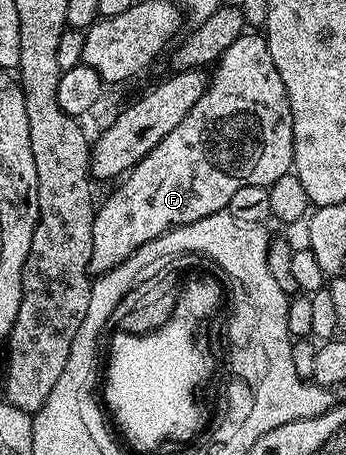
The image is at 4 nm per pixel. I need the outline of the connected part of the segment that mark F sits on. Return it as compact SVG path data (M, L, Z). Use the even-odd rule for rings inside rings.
M247 32L238 37L236 44L231 44L228 50L224 52L224 56L220 56L218 61L214 63L212 77L209 79L204 96L200 96L200 100L196 100L196 104L192 104L192 110L188 112L188 116L184 116L184 120L180 120L180 124L176 124L176 128L172 128L172 132L168 132L168 136L164 136L164 140L160 140L160 144L156 144L156 148L152 148L152 152L148 152L148 156L144 156L144 160L140 160L130 169L130 173L115 185L119 186L103 202L101 199L100 205L95 209L94 223L92 224L91 275L106 274L112 268L119 266L128 256L132 256L132 252L136 252L136 248L156 240L167 230L175 230L178 226L192 224L204 216L223 213L229 207L234 193L240 188L244 188L244 184L273 186L276 180L280 180L280 176L291 173L293 164L292 112L288 104L284 80L280 80L280 72L276 72L276 64L272 64L272 52L268 52L265 37L258 32Z

